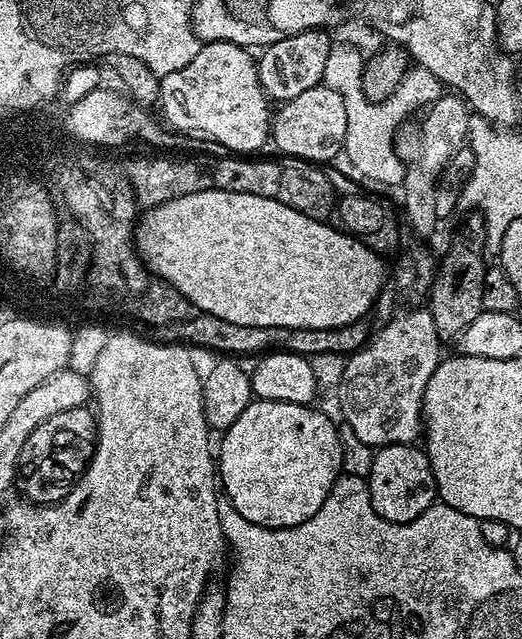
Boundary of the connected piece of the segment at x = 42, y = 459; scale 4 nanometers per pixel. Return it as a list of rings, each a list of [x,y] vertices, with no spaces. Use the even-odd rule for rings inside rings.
[[[86,406],[74,407],[68,411],[41,421],[25,441],[19,458],[17,487],[28,495],[35,505],[60,503],[68,491],[79,481],[79,476],[91,462],[95,452],[97,420]]]

